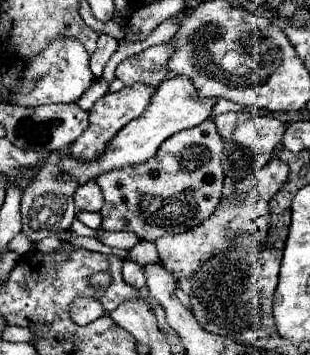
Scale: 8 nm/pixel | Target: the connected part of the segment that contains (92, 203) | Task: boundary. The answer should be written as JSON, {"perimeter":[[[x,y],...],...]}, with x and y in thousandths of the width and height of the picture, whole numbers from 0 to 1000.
{"perimeter":[[[294,513],[294,518],[268,518],[248,530],[242,541],[242,575],[255,592],[281,592],[281,597],[319,597],[332,580],[332,546],[326,530]]]}

